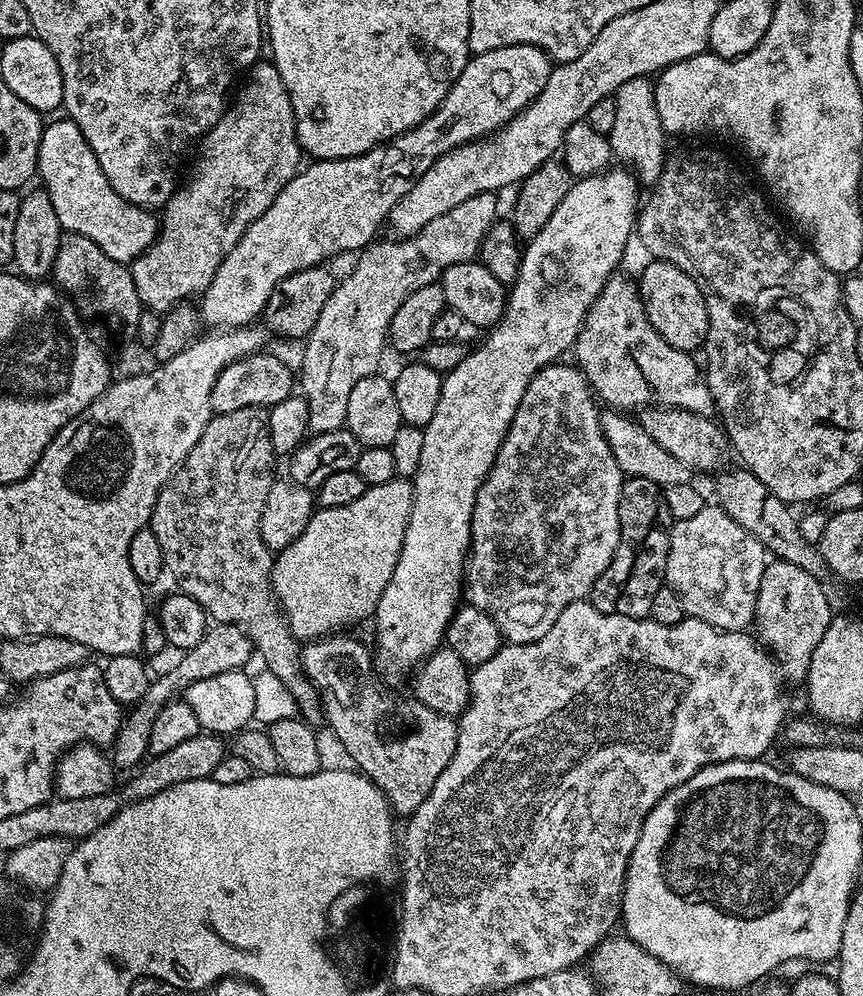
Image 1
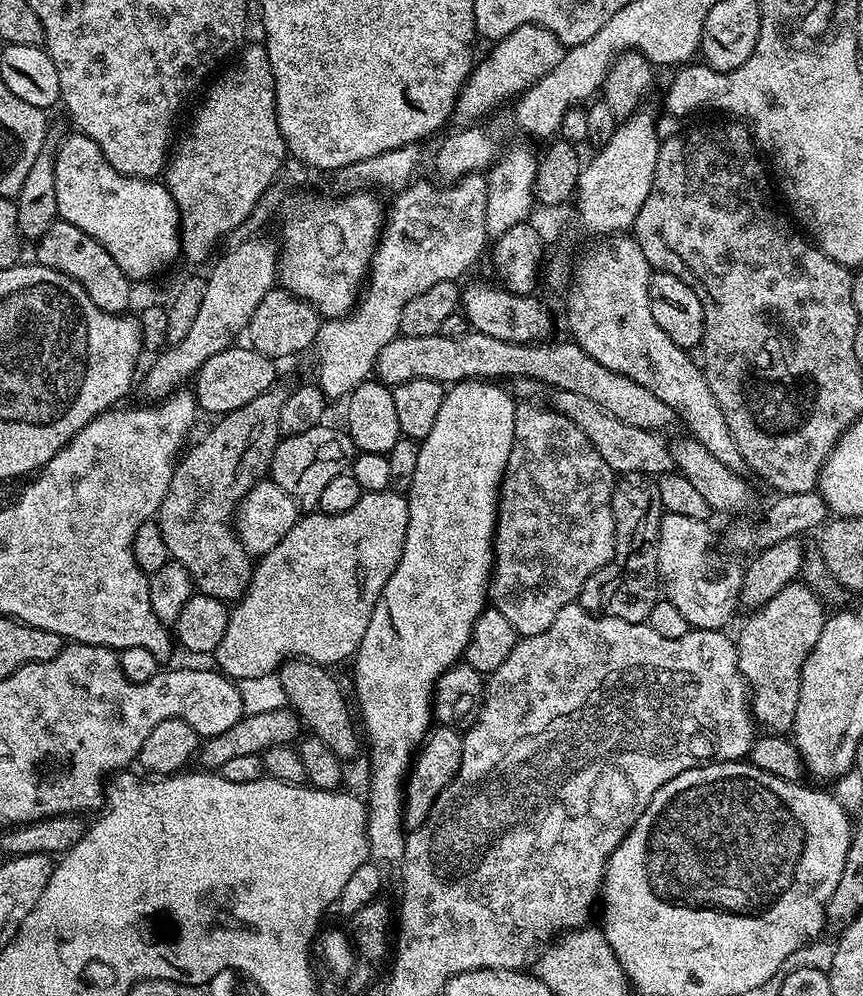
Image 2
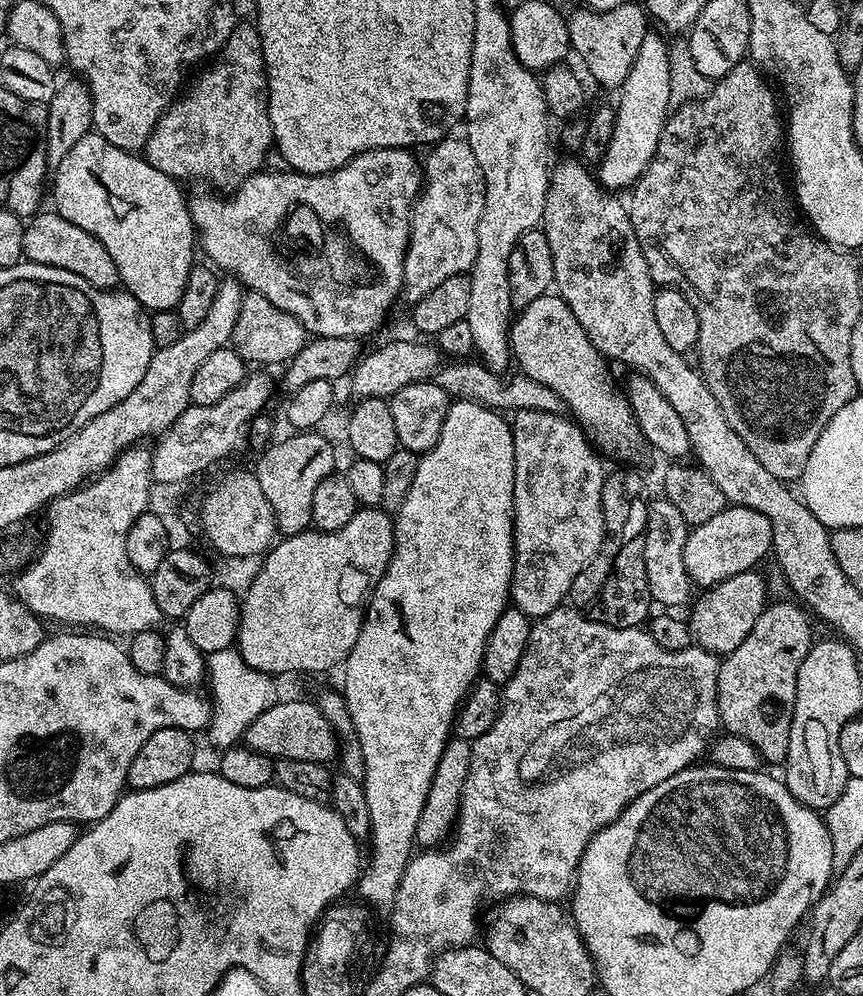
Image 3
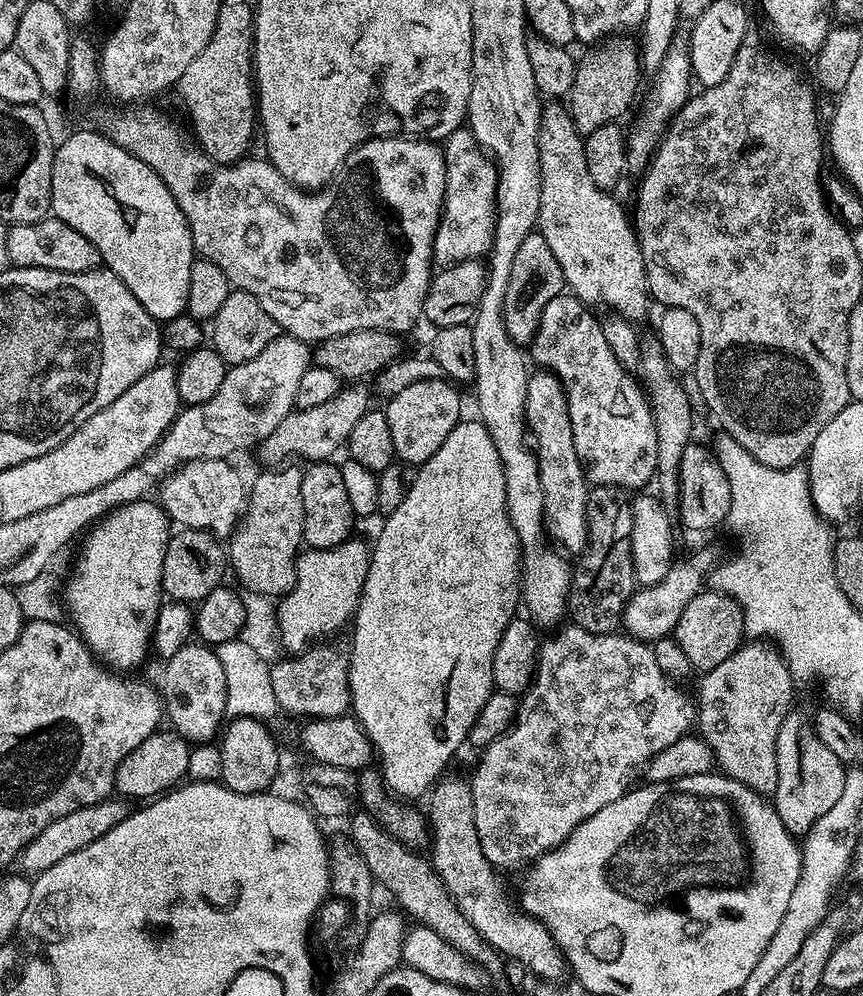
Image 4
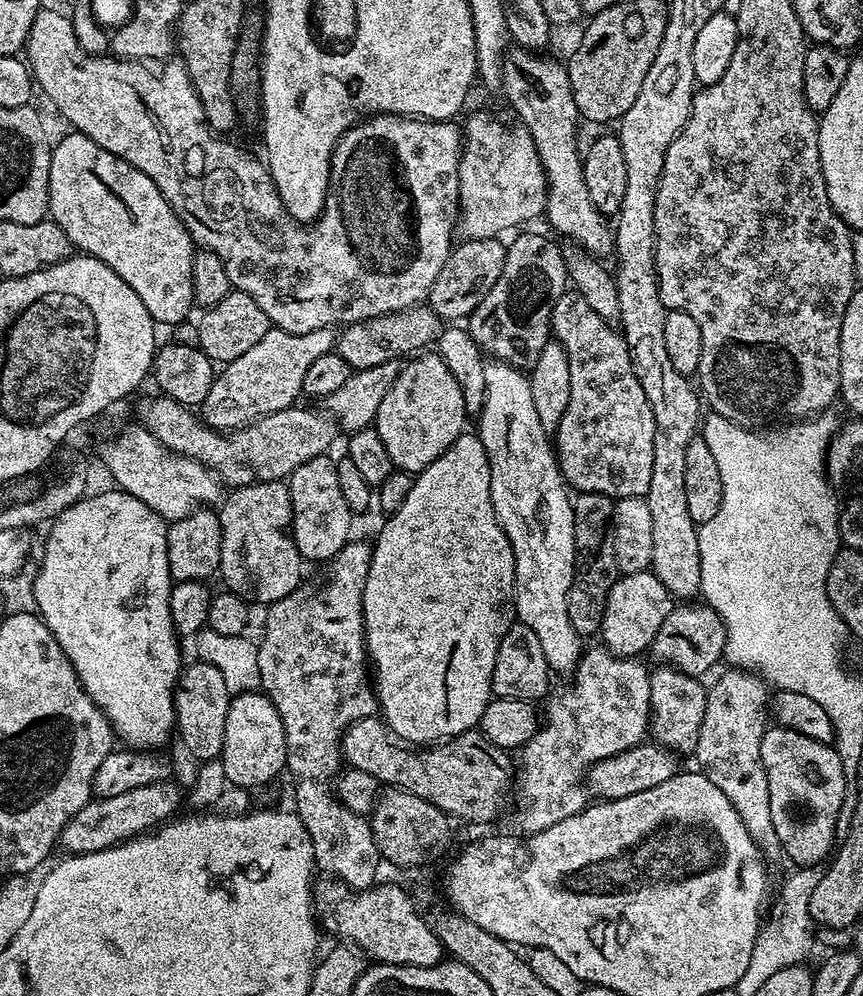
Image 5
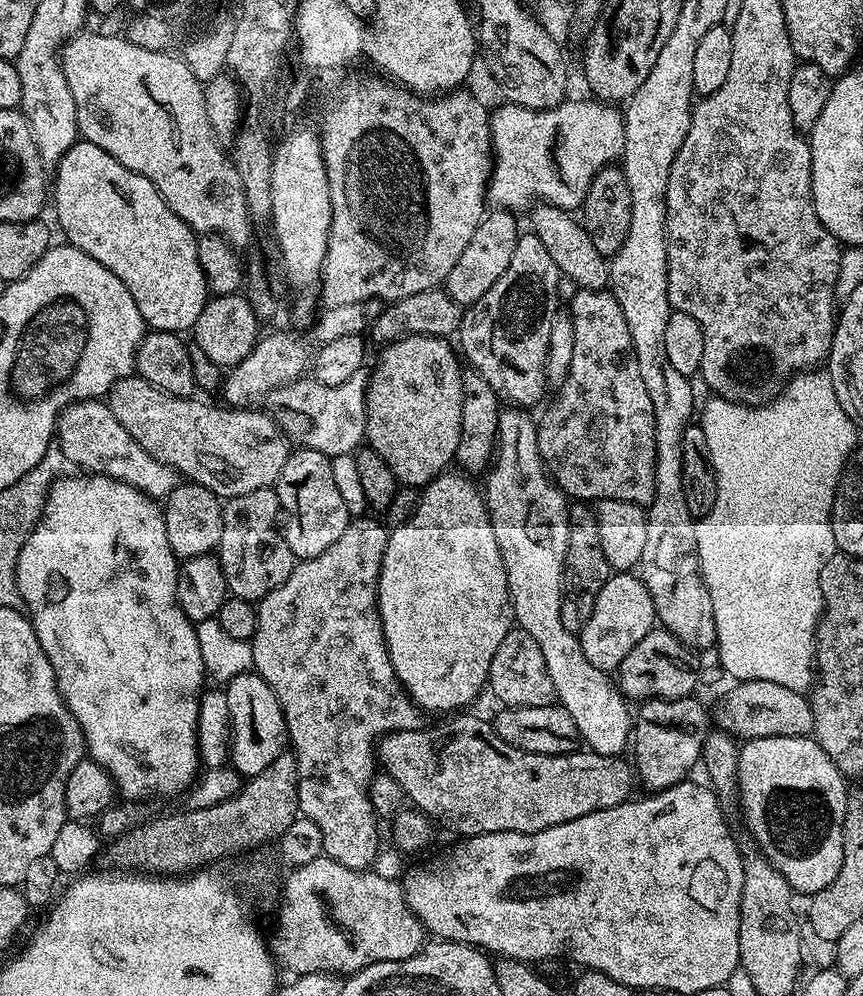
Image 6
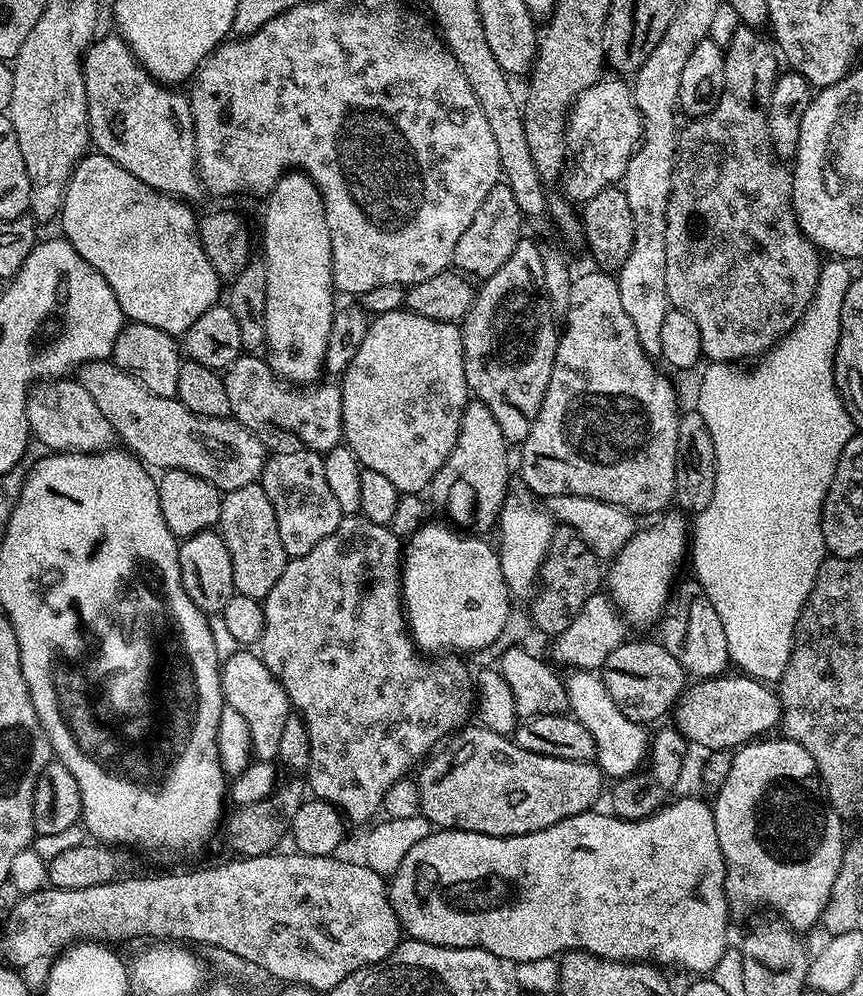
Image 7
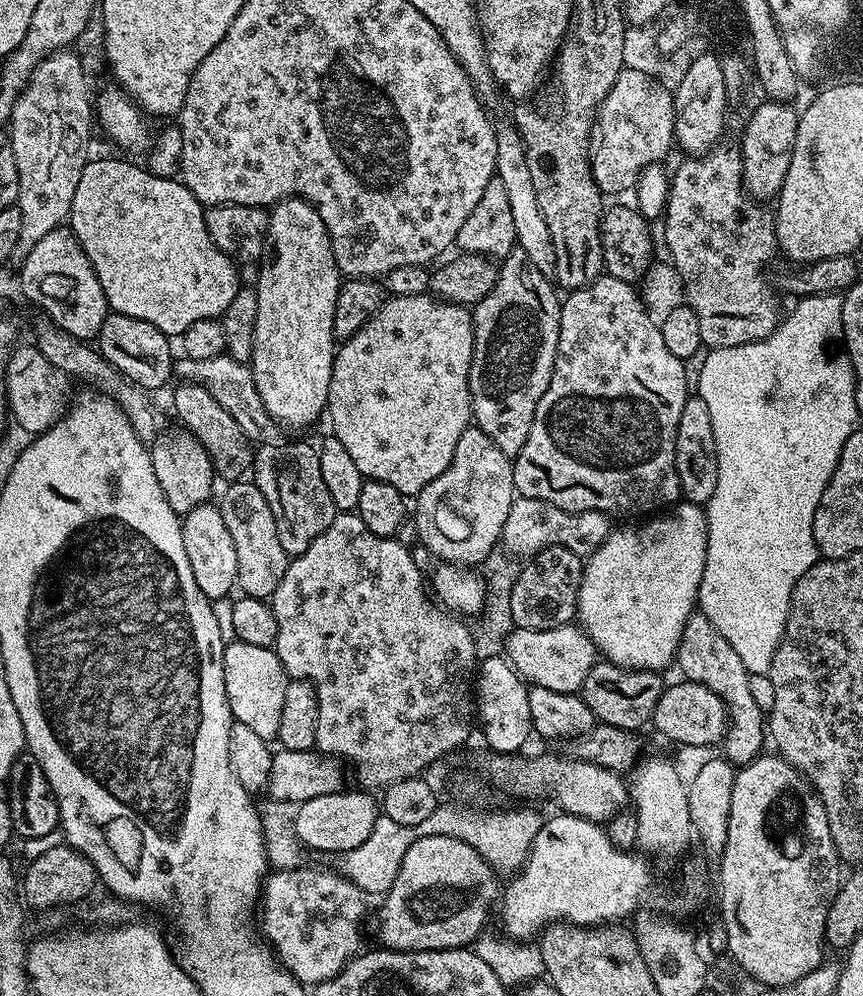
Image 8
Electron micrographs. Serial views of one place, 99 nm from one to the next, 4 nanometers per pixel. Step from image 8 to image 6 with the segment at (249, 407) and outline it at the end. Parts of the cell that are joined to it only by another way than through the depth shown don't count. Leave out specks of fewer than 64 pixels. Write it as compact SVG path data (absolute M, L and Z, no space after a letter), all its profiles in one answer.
M363 371L354 374L354 378L350 378L350 382L341 382L339 386L322 386L322 382L317 380L301 378L269 392L266 397L266 411L293 445L318 450L331 458L347 452L355 453L365 443L367 393L368 376Z

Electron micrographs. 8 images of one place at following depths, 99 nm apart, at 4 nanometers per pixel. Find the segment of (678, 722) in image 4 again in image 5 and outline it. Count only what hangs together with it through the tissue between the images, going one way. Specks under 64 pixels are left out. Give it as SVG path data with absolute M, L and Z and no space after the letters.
M599 647L600 648L592 648L589 652L587 649L587 651L581 655L580 661L576 663L576 671L571 673L570 680L572 680L572 685L570 685L569 688L562 689L557 696L552 694L547 697L546 705L548 704L548 709L542 712L542 723L539 725L533 738L526 742L523 748L519 749L518 771L514 776L514 800L516 796L517 802L520 803L520 813L517 814L516 820L520 823L521 830L519 829L519 831L521 833L531 834L533 832L541 832L550 826L554 826L558 822L562 822L566 818L570 818L574 814L578 814L583 808L588 807L590 803L590 793L584 785L588 771L600 760L610 758L614 754L622 754L636 745L645 743L646 737L649 735L650 717L652 714L650 668L647 668L644 664L639 664L641 662L639 659L630 656L615 656L615 654L608 651L607 647Z

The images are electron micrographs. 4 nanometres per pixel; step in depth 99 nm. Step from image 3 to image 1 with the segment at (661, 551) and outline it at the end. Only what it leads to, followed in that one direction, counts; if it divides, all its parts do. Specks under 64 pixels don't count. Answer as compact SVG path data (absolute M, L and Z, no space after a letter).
M705 506L698 510L698 514L694 514L694 518L675 521L668 537L670 546L664 578L667 587L672 588L681 600L685 613L693 620L701 620L724 632L745 631L756 618L758 586L764 577L766 563L764 544L758 542L758 538L754 538L750 530L738 526L738 522L734 522L734 518L730 518L730 514L726 514L719 506Z

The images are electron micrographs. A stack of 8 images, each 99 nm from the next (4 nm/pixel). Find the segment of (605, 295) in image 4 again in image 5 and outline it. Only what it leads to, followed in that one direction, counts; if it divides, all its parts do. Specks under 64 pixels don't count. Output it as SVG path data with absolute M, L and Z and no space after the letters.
M509 47L504 67L500 70L502 89L509 106L520 115L519 123L530 134L544 167L548 179L546 220L552 223L551 231L561 232L568 242L583 248L589 256L611 257L614 252L613 225L596 209L594 202L590 202L590 194L586 191L582 144L580 148L576 141L582 117L578 106L574 106L568 69L563 63L544 55L548 54Z

